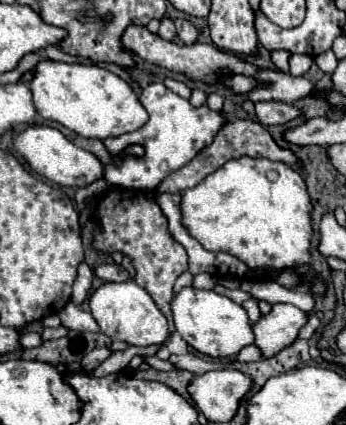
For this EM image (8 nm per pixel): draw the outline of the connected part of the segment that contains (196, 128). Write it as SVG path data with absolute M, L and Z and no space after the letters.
M163 83L147 85L139 93L139 103L149 113L149 121L137 131L131 131L131 133L125 133L125 135L119 135L119 137L109 137L103 143L113 155L121 153L127 145L141 143L145 147L145 155L141 159L137 159L137 157L123 159L121 167L107 165L103 177L113 187L123 187L123 189L133 189L133 191L155 191L157 185L167 175L181 169L203 147L207 147L213 141L213 137L217 135L217 131L225 123L225 119L221 117L219 111L211 111L207 105L193 107L187 99L175 95Z

